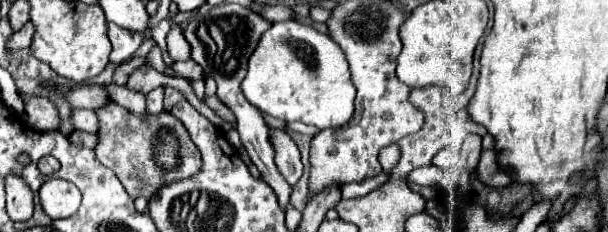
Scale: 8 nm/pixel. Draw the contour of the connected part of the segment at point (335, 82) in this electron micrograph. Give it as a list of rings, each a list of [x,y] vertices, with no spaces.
[[[289,20],[275,22],[259,40],[249,70],[241,82],[245,98],[263,114],[283,122],[305,122],[311,126],[339,128],[353,116],[355,88],[349,80],[349,66],[341,48],[313,26]]]

